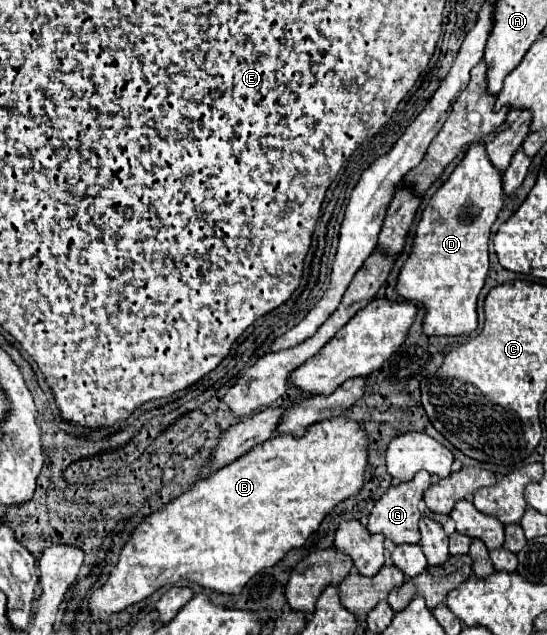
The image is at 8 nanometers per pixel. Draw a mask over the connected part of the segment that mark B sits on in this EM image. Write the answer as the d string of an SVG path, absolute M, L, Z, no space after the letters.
M352 378L328 396L316 394L296 406L286 408L282 424L276 430L278 436L256 446L254 452L248 452L248 456L242 456L212 476L196 482L180 498L144 518L126 542L108 582L100 590L92 592L92 618L108 618L130 604L142 602L166 584L200 584L222 594L240 594L254 574L274 566L290 550L304 546L308 536L318 530L320 522L332 512L336 504L356 496L364 488L364 474L368 466L368 434L356 420L342 416L364 396L364 388L366 378Z

